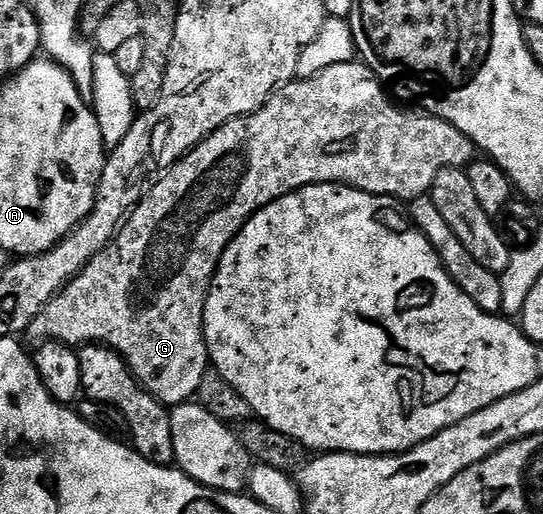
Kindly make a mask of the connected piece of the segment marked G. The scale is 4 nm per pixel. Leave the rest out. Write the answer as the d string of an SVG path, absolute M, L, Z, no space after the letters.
M354 62L352 64L340 64L339 66L327 66L327 70L323 70L319 74L315 74L310 80L299 80L294 79L292 82L278 87L277 91L273 93L272 96L269 97L269 100L266 104L263 105L262 108L259 110L255 110L249 116L240 116L239 118L235 118L234 120L228 120L223 126L219 126L212 132L211 135L206 136L204 140L201 141L200 144L197 144L192 150L188 152L182 160L178 160L176 164L173 165L172 168L168 169L156 181L158 182L157 185L154 183L152 187L148 189L142 195L141 200L137 204L137 207L133 209L132 212L129 213L126 221L121 226L120 232L117 233L116 238L112 240L109 244L109 247L103 249L99 255L94 258L90 264L87 265L84 270L81 271L80 274L69 284L65 286L65 289L58 294L53 301L51 301L44 310L41 311L40 314L31 322L31 326L29 327L29 331L27 333L28 339L33 339L33 342L41 342L44 340L58 340L61 344L68 344L70 346L83 346L87 343L90 344L103 344L106 348L113 349L114 352L117 352L125 359L125 363L129 365L130 372L133 373L133 376L137 380L138 384L141 385L145 391L150 392L156 400L160 400L162 404L166 406L176 406L178 404L183 404L189 401L192 401L194 397L197 395L197 391L199 390L199 382L203 382L203 378L205 377L205 373L210 371L211 365L209 363L209 351L207 350L207 346L205 345L205 332L202 330L203 326L203 314L205 313L205 295L209 292L209 283L213 280L213 275L215 274L215 270L217 269L217 264L221 260L221 256L225 252L225 248L230 242L232 242L236 236L241 232L241 228L245 223L247 223L253 215L255 215L260 208L265 208L272 202L273 200L278 200L279 198L283 198L287 194L291 194L295 190L299 190L300 188L305 188L308 184L346 184L347 186L351 186L352 188L358 188L359 190L363 190L364 192L370 192L371 194L375 194L376 196L394 196L399 202L408 202L413 200L416 196L424 196L426 193L432 189L433 183L435 182L435 178L439 173L441 173L444 168L460 168L464 169L466 166L472 164L475 160L475 146L465 135L457 129L455 126L451 126L447 123L446 120L440 120L438 116L430 116L428 114L422 114L420 111L413 110L405 110L407 112L401 113L396 103L387 95L386 89L383 87L381 81L377 79L377 75L370 70L370 68L365 65L363 62Z

